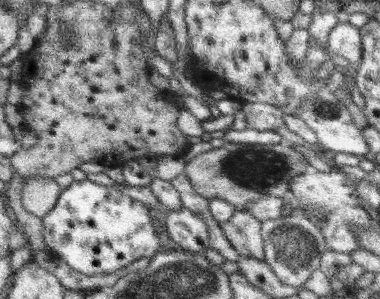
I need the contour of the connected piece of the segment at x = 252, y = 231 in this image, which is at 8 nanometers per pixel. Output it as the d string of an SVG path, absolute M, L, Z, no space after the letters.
M237 210L228 221L219 222L219 224L223 235L237 254L260 261L265 260L261 235L262 221L254 218L246 210Z

